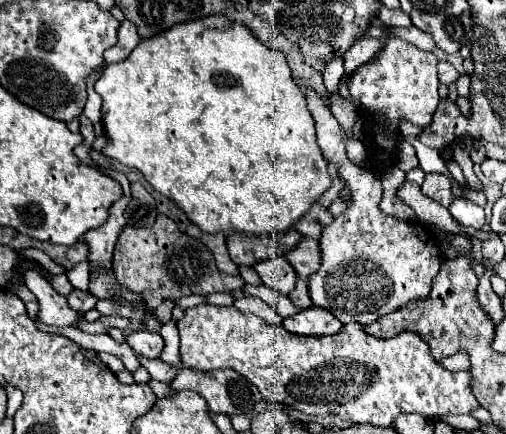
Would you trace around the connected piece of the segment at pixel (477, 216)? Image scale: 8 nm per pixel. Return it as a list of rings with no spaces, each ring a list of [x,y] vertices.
[[[454,199],[448,207],[448,211],[452,213],[452,217],[464,225],[464,227],[472,227],[472,229],[482,229],[484,227],[484,209],[474,205],[472,201],[464,201],[464,199]]]

